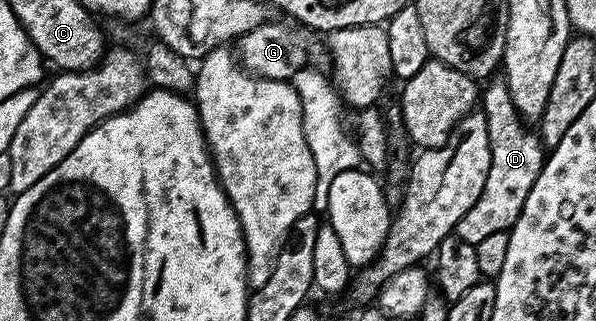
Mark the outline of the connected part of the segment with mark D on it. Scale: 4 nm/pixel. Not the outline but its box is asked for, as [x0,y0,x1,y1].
[456,82,544,244]

